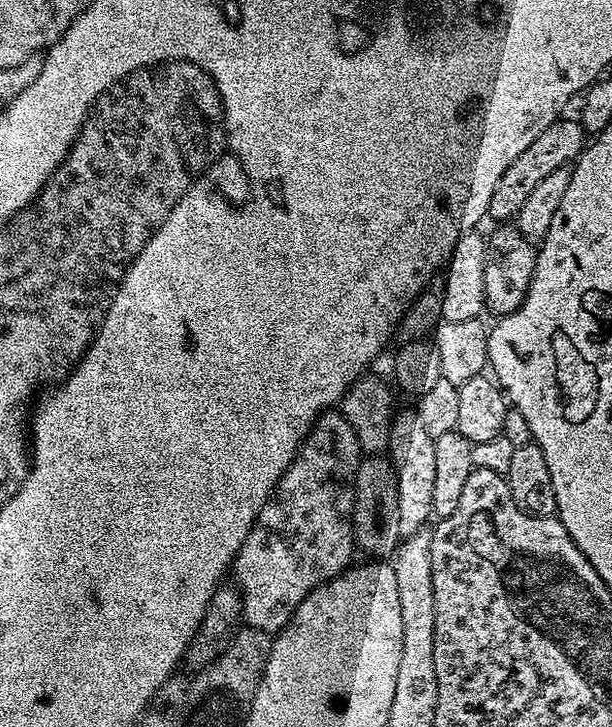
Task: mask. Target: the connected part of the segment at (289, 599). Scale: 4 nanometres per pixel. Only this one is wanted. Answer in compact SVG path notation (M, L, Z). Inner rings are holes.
M329 410L320 413L318 419L312 423L312 429L308 431L308 437L302 441L300 448L296 451L296 457L290 462L290 466L282 474L282 478L276 484L276 488L272 491L272 497L260 507L259 514L256 515L256 521L252 524L250 534L246 534L246 542L242 542L242 546L238 550L238 554L232 560L230 569L231 575L236 575L234 580L235 587L240 589L240 594L244 598L244 624L249 628L257 628L269 634L275 634L281 628L286 626L286 622L294 614L294 610L299 606L305 598L313 592L318 586L322 586L328 580L333 580L339 576L341 572L349 567L352 552L354 553L354 537L352 535L352 507L354 506L354 494L356 493L356 471L360 465L362 453L360 451L360 443L358 438L354 438L354 430L350 426L350 422L346 422L346 418L339 410Z

